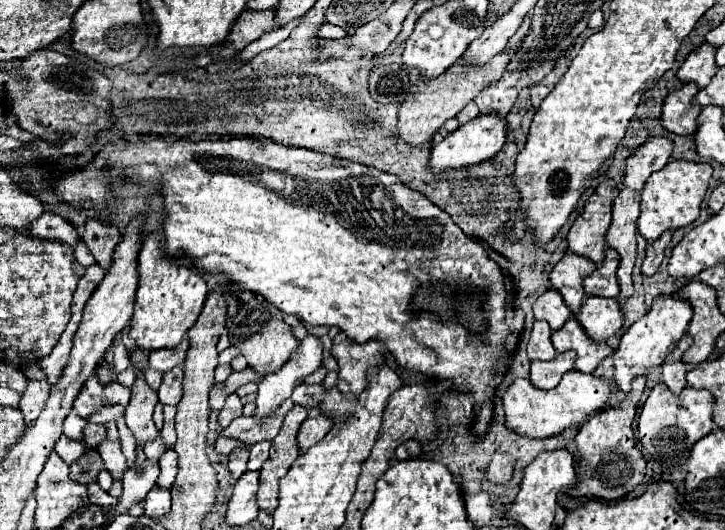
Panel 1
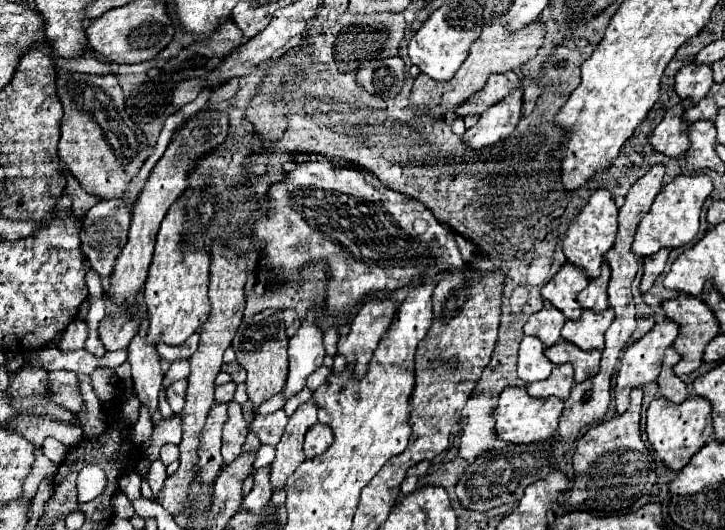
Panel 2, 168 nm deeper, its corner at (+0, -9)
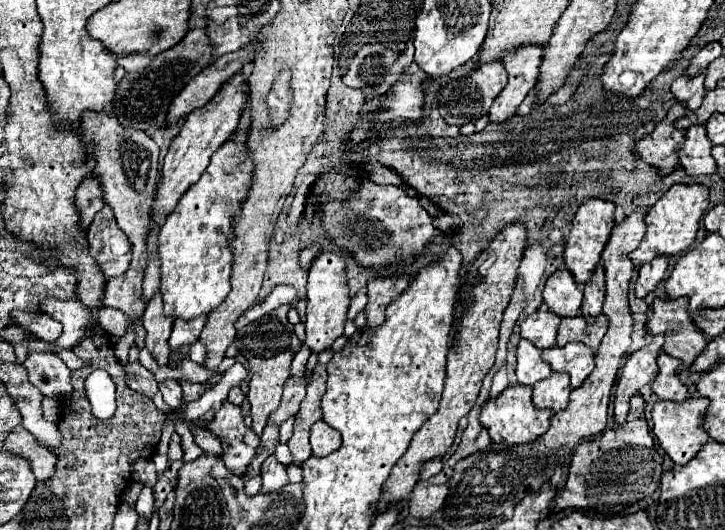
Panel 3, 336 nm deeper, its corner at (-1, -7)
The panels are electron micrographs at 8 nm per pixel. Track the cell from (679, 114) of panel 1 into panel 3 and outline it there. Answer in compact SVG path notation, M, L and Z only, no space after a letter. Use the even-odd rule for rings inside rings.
M669 119L661 121L649 135L639 139L633 147L633 153L643 163L657 169L661 177L669 175L677 167L677 151L683 145L683 133Z

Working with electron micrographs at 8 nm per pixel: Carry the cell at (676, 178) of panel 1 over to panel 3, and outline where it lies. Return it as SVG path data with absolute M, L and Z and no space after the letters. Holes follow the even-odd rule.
M673 185L647 213L647 233L641 245L629 255L633 263L649 263L657 255L677 255L695 243L697 227L709 207L709 189L705 185Z

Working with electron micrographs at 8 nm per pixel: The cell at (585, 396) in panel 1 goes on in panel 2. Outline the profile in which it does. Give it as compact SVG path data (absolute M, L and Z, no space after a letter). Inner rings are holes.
M506 387L500 393L498 409L494 409L496 433L508 443L536 443L550 439L558 431L558 419L564 411L564 401L558 397L534 399L526 393L526 387Z

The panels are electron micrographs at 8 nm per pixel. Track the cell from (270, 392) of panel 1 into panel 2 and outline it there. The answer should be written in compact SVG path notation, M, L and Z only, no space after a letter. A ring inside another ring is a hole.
M308 315L306 321L302 321L302 327L290 339L288 355L290 355L290 371L282 391L284 399L290 399L296 393L300 393L306 387L308 375L312 375L318 367L322 367L326 351L322 345L322 331L314 325L314 317Z

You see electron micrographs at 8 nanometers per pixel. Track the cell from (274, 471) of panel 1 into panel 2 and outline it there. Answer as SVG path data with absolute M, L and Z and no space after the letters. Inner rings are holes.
M314 401L302 403L294 415L288 419L286 431L280 439L280 443L276 445L276 459L270 465L270 485L272 489L280 489L286 479L296 471L296 467L306 459L304 451L302 451L302 443L304 443L304 433L308 431L308 427L312 427L316 423L316 411L318 407L314 405Z

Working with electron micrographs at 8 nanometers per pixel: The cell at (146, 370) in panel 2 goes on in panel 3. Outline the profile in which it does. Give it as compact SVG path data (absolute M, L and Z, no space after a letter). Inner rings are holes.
M157 291L153 299L149 299L145 315L143 315L143 327L147 329L147 349L155 355L157 363L167 365L171 347L167 343L173 327L173 319L163 315L163 297Z

